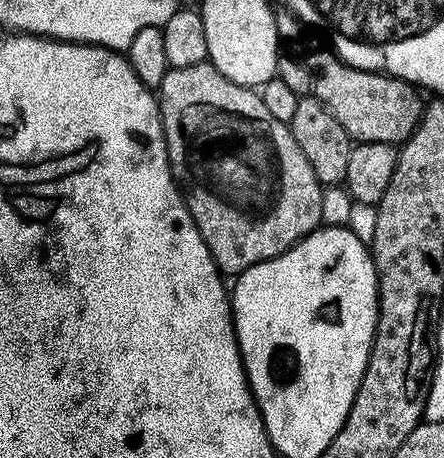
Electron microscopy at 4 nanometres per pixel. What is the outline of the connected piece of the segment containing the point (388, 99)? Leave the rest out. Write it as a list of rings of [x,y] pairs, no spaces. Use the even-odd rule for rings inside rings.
[[[329,49],[322,55],[308,56],[307,62],[313,72],[313,95],[343,125],[350,139],[357,143],[400,145],[411,138],[423,110],[422,92],[414,84],[380,71],[353,67]]]

